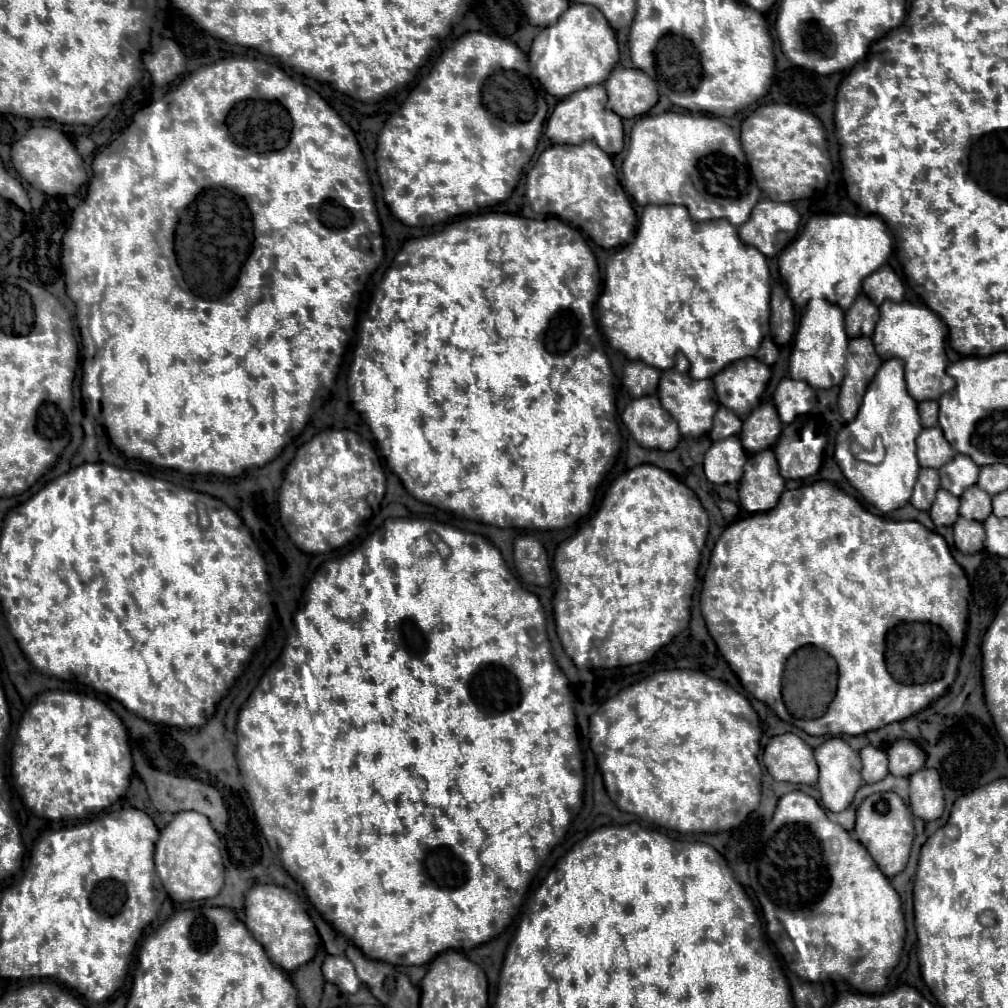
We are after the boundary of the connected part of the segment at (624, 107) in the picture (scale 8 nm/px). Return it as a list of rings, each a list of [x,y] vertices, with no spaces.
[[[618,65],[604,87],[608,91],[608,109],[622,119],[640,117],[658,103],[656,85],[640,69],[626,69]]]

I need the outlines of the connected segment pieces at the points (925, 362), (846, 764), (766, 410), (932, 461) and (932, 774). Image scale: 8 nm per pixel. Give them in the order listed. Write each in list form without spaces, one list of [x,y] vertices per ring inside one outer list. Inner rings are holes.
[[[884,301],[880,305],[880,321],[876,323],[876,331],[872,335],[876,353],[882,361],[894,357],[904,361],[906,387],[908,393],[918,403],[928,399],[940,399],[954,387],[954,379],[946,373],[946,351],[944,351],[946,333],[948,327],[944,327],[940,317],[928,307],[920,307],[908,301],[904,303]]]
[[[832,737],[828,741],[824,741],[820,747],[814,749],[814,757],[818,761],[818,769],[820,769],[820,777],[818,777],[818,789],[822,795],[822,803],[826,809],[840,813],[844,809],[850,807],[856,791],[864,785],[864,779],[860,775],[862,771],[862,763],[860,763],[860,755],[858,751],[854,751],[844,739],[840,737]]]
[[[764,403],[744,421],[740,439],[746,451],[758,453],[764,449],[772,449],[780,437],[780,431],[782,423],[776,413],[776,407],[772,403]]]
[[[940,427],[922,429],[920,437],[916,439],[916,445],[918,445],[920,467],[940,469],[944,463],[948,463],[954,457],[954,451],[950,443],[944,439],[944,433],[940,431]]]
[[[920,769],[910,777],[910,809],[924,821],[936,821],[944,813],[944,793],[936,769]]]

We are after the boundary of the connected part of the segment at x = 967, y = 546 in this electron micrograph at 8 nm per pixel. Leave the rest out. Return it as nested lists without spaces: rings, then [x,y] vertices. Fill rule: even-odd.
[[[960,517],[954,523],[954,543],[956,543],[958,551],[962,551],[962,553],[978,553],[978,551],[982,551],[982,543],[984,543],[984,527],[982,527],[982,523],[968,521],[968,519]]]

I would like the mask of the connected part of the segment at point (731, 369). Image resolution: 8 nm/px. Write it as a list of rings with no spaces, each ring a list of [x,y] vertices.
[[[754,357],[740,359],[714,375],[714,387],[718,401],[732,409],[740,419],[746,419],[750,411],[760,403],[760,395],[770,379],[770,367]]]

